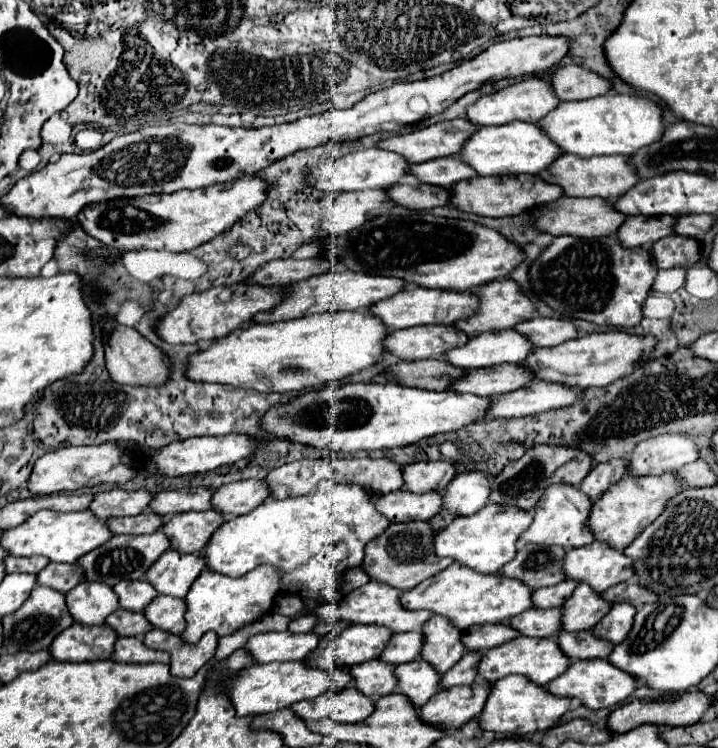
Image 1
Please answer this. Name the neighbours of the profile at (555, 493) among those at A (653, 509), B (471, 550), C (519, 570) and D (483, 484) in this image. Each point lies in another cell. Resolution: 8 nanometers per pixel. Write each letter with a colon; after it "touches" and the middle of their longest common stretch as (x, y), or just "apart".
A: touches (588, 519)
B: touches (527, 527)
C: touches (545, 546)
D: apart

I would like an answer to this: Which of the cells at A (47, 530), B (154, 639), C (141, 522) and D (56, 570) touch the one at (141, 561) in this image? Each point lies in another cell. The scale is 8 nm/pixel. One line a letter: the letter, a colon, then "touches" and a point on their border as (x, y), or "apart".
A: touches (95, 547)
B: apart
C: touches (137, 534)
D: touches (83, 570)

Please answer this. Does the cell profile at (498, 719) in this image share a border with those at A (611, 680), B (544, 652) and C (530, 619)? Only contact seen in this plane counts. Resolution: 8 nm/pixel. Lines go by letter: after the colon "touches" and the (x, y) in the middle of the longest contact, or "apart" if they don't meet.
A: touches (557, 695)
B: touches (522, 675)
C: apart

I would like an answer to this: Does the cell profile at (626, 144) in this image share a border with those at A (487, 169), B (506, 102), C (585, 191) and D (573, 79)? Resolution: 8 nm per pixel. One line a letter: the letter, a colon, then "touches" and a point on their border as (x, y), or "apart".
A: touches (548, 137)
B: touches (548, 112)
C: touches (594, 155)
D: touches (584, 99)

